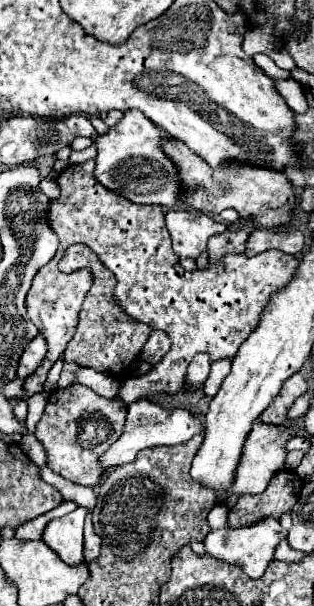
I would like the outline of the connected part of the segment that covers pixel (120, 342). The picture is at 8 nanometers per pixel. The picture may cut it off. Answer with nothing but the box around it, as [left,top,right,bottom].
[62,245,152,377]

